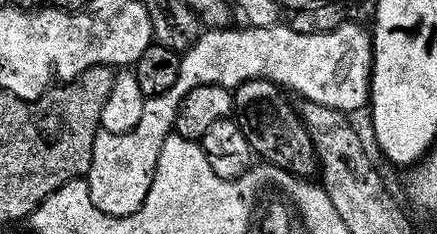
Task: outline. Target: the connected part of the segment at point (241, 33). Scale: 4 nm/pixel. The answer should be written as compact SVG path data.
M284 22L274 23L268 28L230 26L201 31L194 46L184 50L180 57L178 79L174 81L174 86L170 86L170 90L162 94L145 99L142 118L138 118L138 126L134 126L134 130L126 134L110 134L103 130L97 132L94 138L94 158L90 158L90 170L86 177L90 202L94 202L100 212L111 216L129 216L140 209L158 166L158 154L173 131L182 98L186 98L186 94L190 94L194 86L217 84L236 90L252 82L255 76L261 76L264 82L278 84L286 90L290 88L305 100L336 108L345 114L353 114L363 104L365 107L369 103L372 87L372 38L365 25L363 28L360 24L352 23L342 23L334 30L326 30L322 34L298 34L298 30Z

